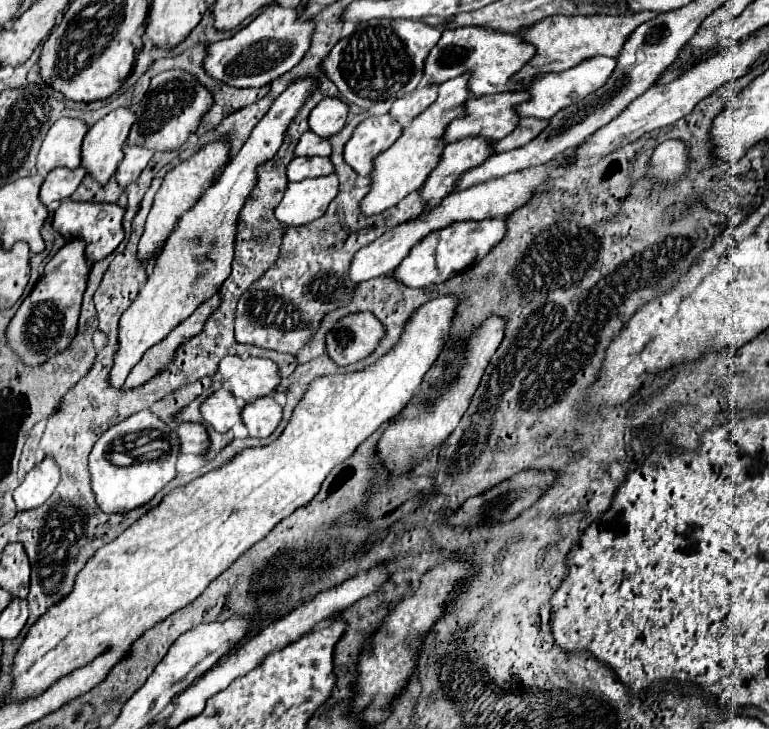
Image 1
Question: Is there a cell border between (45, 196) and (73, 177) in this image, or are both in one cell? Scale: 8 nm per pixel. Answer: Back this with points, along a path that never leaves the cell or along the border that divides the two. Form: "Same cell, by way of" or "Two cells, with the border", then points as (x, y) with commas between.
Same cell, by way of (61, 185)

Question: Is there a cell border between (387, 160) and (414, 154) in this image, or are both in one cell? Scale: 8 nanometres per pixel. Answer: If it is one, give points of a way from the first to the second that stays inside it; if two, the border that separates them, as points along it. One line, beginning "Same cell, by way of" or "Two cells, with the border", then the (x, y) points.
Same cell, by way of (400, 155)

